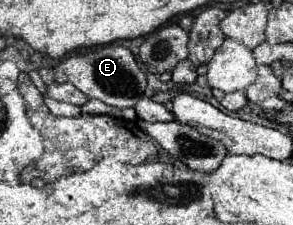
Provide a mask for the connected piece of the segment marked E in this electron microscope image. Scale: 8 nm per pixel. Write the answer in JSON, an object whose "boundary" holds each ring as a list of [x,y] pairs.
{"boundary":[[[107,44],[107,46],[93,46],[87,52],[71,54],[67,60],[63,60],[55,68],[57,82],[71,82],[75,88],[79,88],[89,98],[97,98],[109,106],[115,108],[129,108],[135,106],[137,98],[145,92],[147,76],[139,68],[139,64],[133,60],[133,54],[121,46],[121,44]]]}

